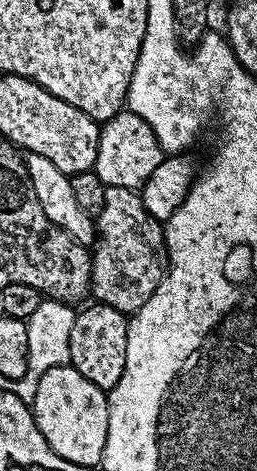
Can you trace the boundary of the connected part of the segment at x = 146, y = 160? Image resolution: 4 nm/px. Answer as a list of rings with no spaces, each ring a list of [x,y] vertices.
[[[124,108],[110,120],[102,123],[99,131],[99,148],[95,161],[95,174],[104,186],[120,186],[138,191],[153,176],[157,164],[164,160],[165,152],[153,128],[141,116],[137,116],[129,108]]]

